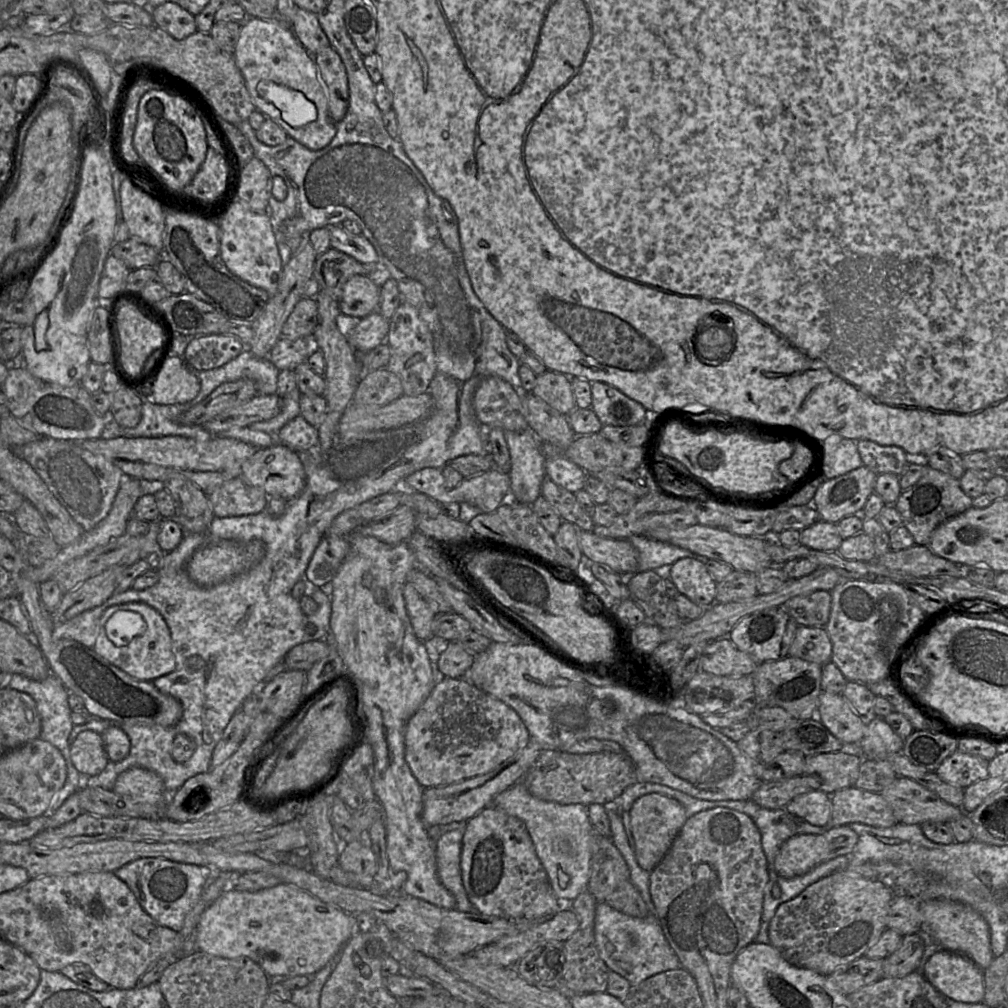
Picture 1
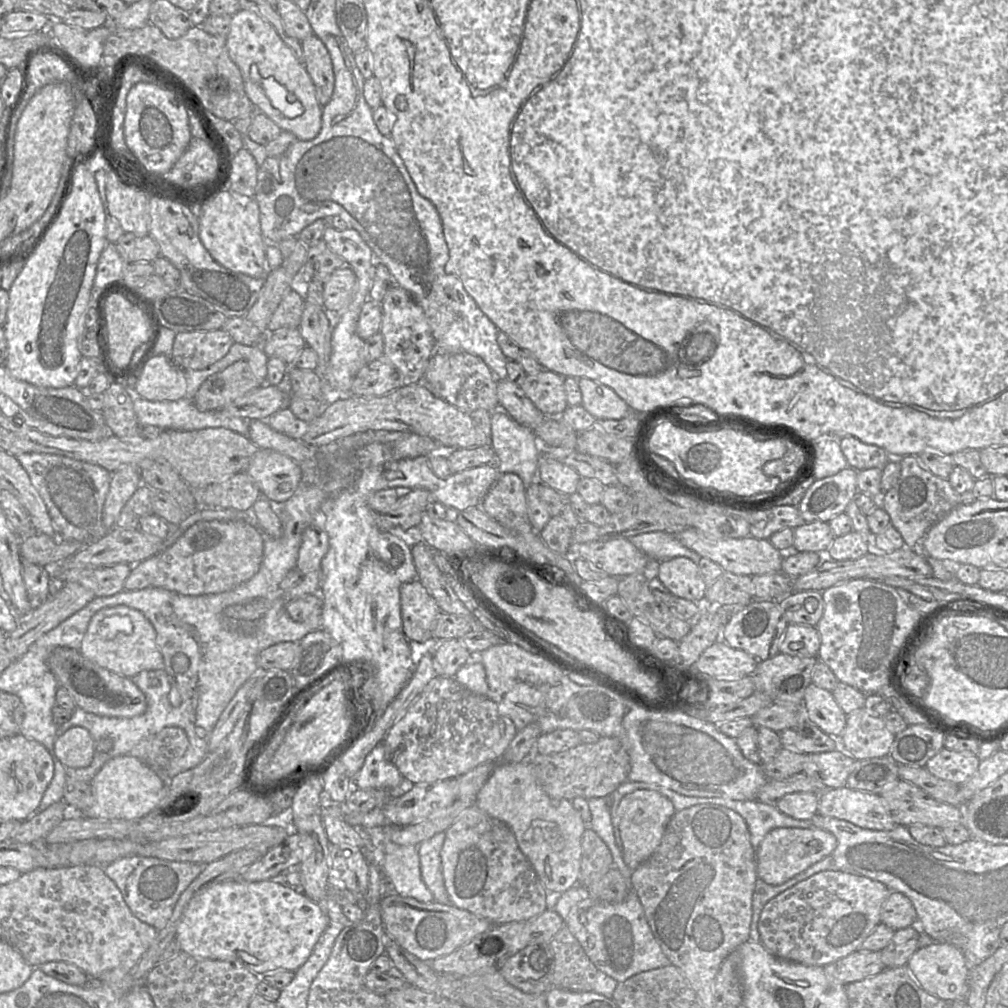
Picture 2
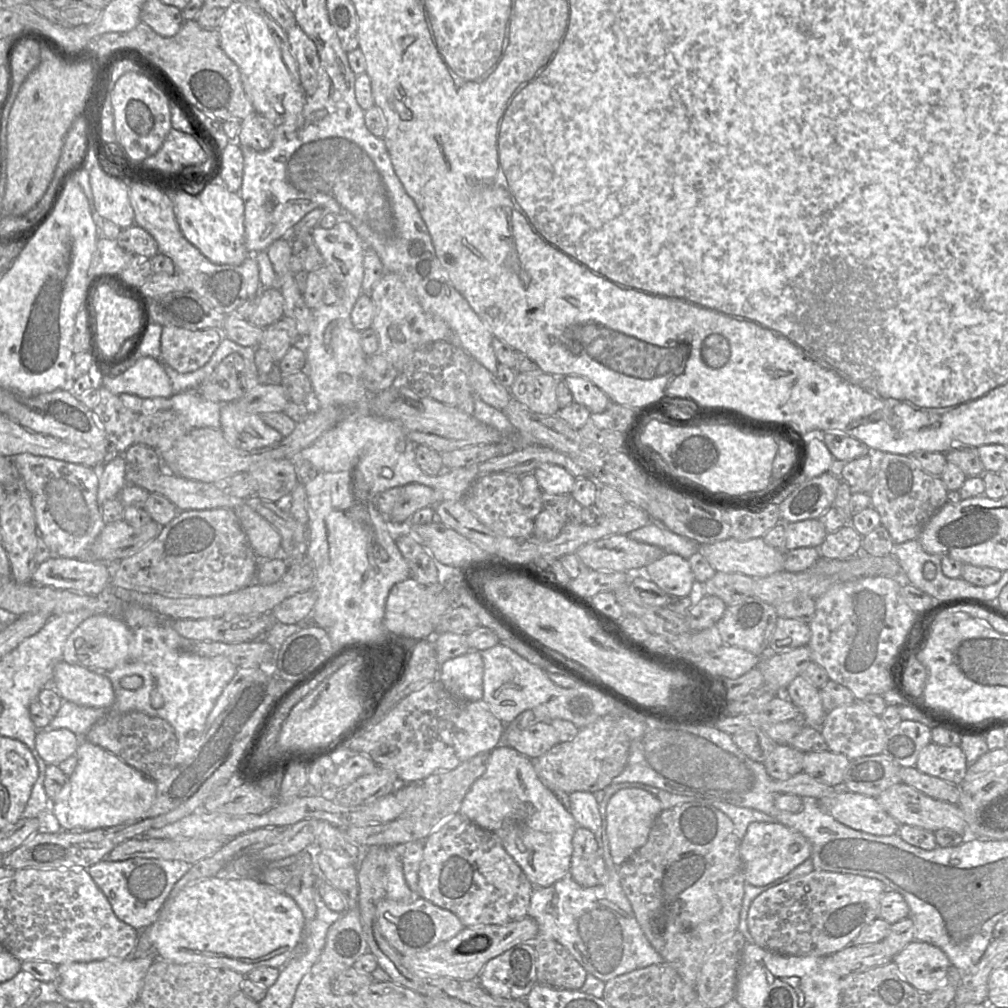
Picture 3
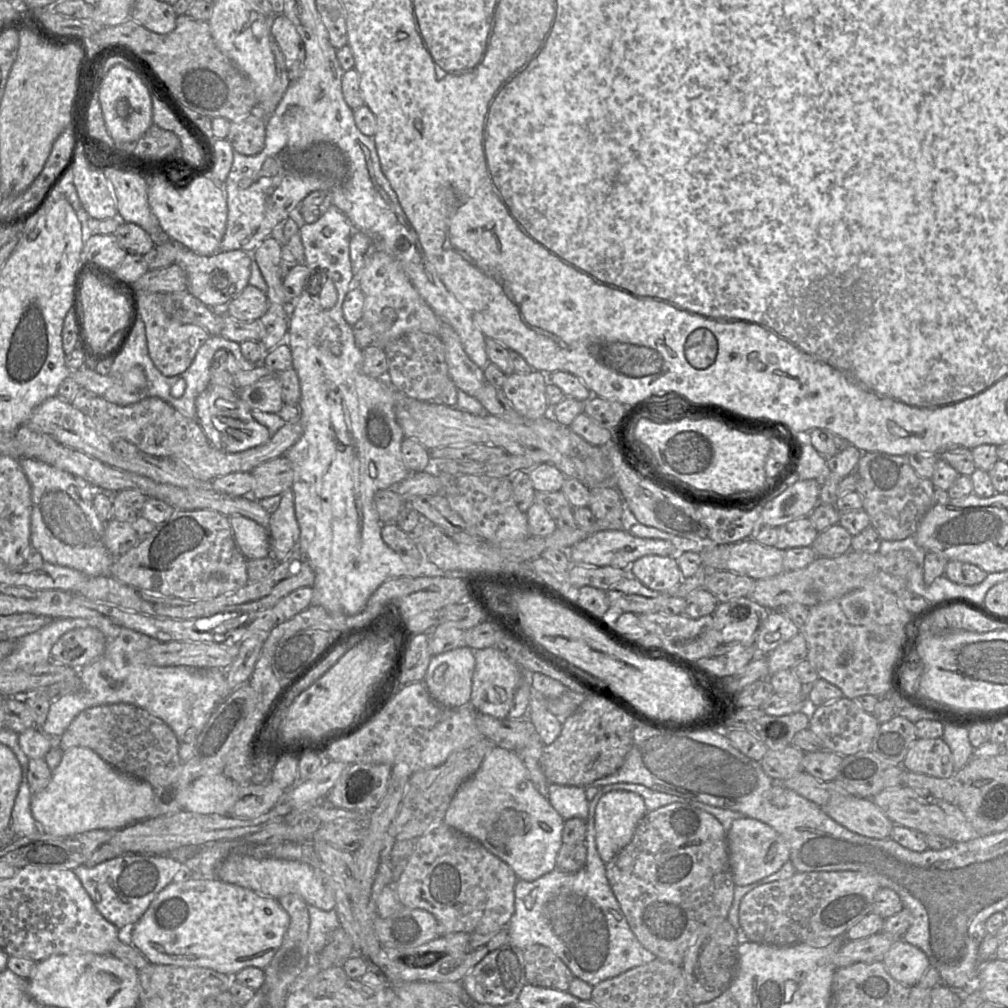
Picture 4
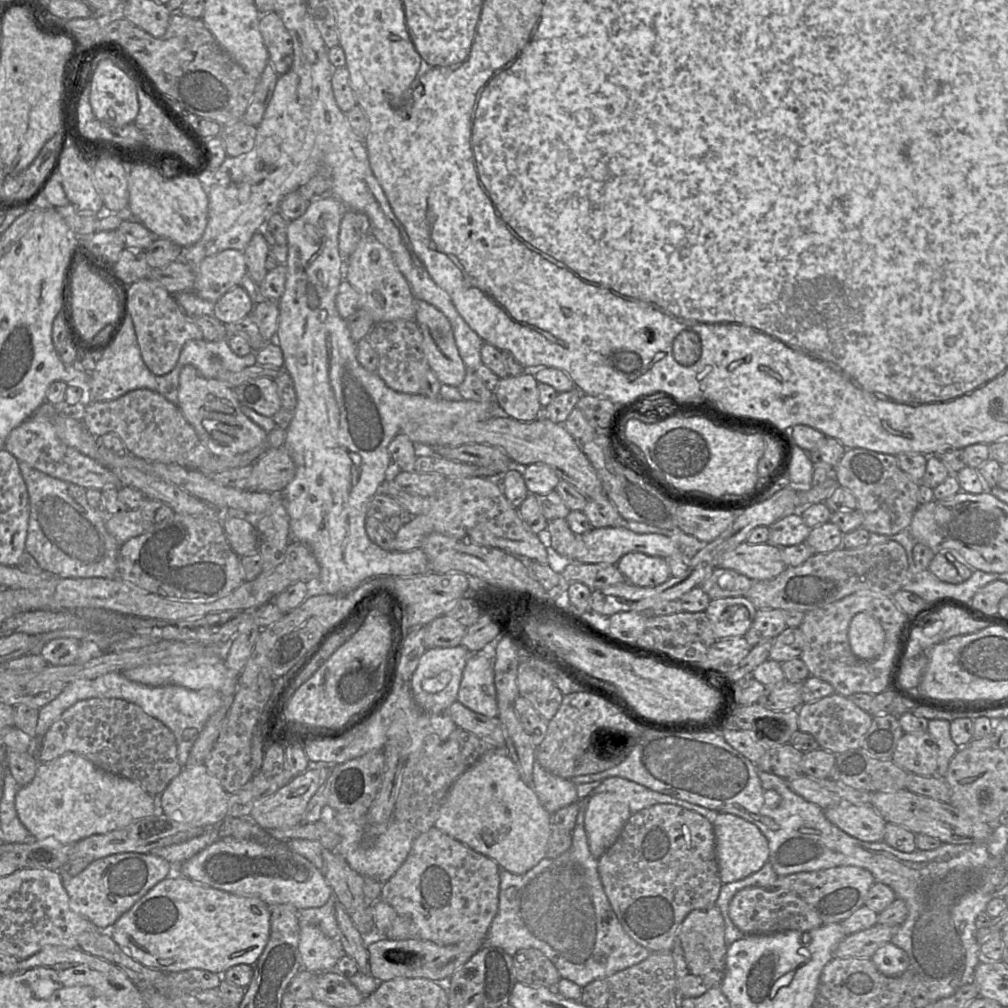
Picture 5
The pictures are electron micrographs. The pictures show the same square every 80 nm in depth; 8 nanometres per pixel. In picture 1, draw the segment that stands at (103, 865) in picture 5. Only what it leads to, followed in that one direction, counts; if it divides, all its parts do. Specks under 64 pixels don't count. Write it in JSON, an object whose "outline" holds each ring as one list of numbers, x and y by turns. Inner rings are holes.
{"outline":[[146,857,125,864,114,874,130,888,142,908,158,924,178,932,183,928,187,915,200,900,212,870,214,869,207,866]]}

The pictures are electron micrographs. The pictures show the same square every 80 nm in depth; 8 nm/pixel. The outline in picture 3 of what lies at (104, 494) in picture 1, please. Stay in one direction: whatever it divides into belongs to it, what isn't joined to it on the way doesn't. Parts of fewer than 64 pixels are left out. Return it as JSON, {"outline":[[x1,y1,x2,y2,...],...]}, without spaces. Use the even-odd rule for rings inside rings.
{"outline":[[29,453,12,458,29,491,40,539,52,556,92,560,90,548,106,525,98,503,98,471]]}

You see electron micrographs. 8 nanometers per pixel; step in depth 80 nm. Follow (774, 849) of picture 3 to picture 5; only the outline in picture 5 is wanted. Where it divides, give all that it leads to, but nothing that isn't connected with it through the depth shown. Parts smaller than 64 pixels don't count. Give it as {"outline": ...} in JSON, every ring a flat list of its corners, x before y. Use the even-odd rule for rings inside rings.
{"outline":[[718,814,712,825,718,873,723,884,743,879,768,862,768,841,754,824,732,814]]}

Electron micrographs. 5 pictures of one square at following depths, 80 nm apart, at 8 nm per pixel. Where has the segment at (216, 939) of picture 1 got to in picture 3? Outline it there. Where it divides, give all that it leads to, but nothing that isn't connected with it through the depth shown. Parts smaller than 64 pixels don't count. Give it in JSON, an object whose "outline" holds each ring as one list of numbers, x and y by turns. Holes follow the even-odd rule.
{"outline":[[212,877,190,883,175,896,170,896,148,929,151,948,158,959,228,968,247,975,259,967,283,968,296,955,304,926,301,909,284,891,255,878]]}

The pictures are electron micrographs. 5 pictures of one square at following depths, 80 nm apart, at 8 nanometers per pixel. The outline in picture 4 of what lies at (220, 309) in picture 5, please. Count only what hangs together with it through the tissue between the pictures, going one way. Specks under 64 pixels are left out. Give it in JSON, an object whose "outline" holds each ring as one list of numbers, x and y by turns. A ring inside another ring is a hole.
{"outline":[[248,285,226,305,224,314,243,322,257,321,266,313,269,305,270,301,265,292]]}

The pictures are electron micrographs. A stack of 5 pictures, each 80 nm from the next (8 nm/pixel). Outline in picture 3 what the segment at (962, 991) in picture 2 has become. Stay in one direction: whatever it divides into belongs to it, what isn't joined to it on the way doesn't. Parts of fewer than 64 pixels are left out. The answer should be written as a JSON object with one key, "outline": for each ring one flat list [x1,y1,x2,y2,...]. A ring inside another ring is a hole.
{"outline":[[919,941,909,943,894,956,892,962,906,981,923,993,932,993,941,988,952,967,940,948]]}

